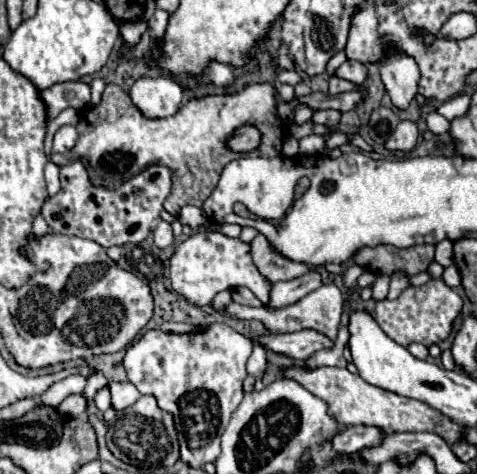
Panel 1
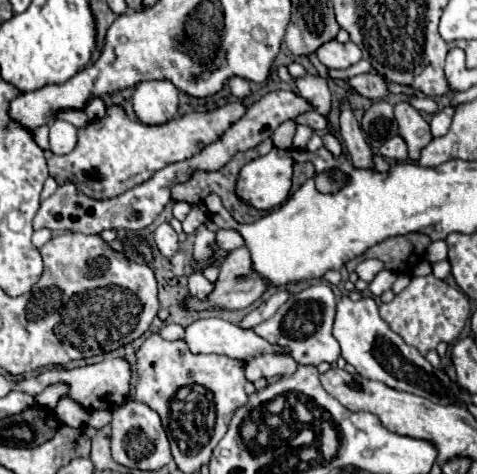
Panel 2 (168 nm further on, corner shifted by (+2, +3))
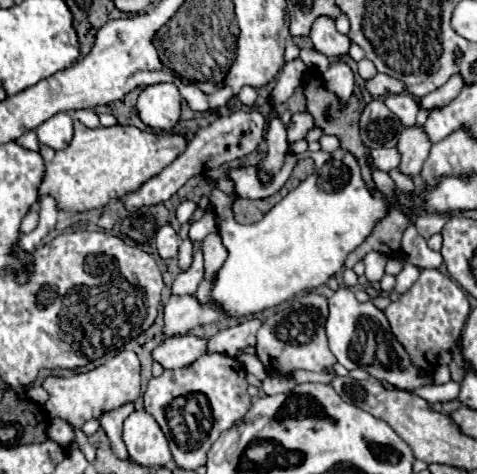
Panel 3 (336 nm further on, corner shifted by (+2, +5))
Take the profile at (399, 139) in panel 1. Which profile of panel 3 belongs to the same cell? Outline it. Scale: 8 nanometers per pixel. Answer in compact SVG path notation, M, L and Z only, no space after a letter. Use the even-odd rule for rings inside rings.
M376 148L376 150L370 150L370 156L374 160L374 166L384 172L388 172L400 164L398 148Z

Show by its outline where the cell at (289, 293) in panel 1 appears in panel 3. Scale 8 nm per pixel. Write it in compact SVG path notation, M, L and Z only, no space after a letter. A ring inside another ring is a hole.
M250 318L236 326L230 326L208 340L208 352L236 356L240 348L256 342L256 332L260 326L262 326L262 320L258 318Z

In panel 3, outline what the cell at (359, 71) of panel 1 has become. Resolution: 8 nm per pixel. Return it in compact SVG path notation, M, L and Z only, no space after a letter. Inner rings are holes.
M322 16L314 22L310 38L314 42L314 48L328 58L342 58L350 50L350 38L340 34L334 28L334 20L330 20L326 16Z

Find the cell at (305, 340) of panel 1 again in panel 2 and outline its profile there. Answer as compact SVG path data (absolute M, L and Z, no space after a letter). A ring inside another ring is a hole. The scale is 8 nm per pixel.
M202 318L186 328L184 342L192 354L222 354L242 362L250 362L262 354L286 354L278 346L270 346L252 330L242 330L220 318Z

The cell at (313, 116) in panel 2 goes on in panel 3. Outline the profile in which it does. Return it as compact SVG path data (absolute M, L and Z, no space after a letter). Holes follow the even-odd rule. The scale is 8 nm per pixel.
M298 112L292 116L292 122L288 126L288 142L296 142L304 138L314 128L314 118L308 112Z

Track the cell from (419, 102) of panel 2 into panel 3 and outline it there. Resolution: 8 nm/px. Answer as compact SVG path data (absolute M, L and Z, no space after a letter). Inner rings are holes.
M390 94L384 98L384 104L402 120L404 126L410 126L416 122L418 104L410 94Z

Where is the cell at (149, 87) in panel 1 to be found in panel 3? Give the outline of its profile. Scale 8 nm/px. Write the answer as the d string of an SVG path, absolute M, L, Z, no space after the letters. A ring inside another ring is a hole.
M174 84L146 86L138 96L140 120L154 130L172 130L180 120L180 92Z

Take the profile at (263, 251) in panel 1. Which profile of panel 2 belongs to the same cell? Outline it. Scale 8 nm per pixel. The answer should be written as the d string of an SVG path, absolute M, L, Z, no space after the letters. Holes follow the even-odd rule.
M242 246L242 248L234 250L234 252L230 252L222 260L218 280L214 282L214 290L206 298L186 296L182 300L182 306L186 310L192 310L192 312L200 312L200 310L240 310L240 308L250 306L252 302L256 302L266 290L268 290L268 284L260 276L254 274L254 270L250 266L250 252Z

